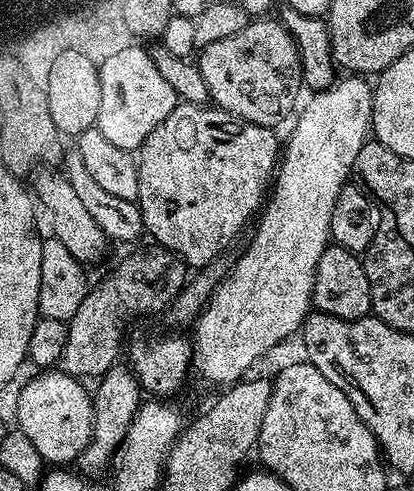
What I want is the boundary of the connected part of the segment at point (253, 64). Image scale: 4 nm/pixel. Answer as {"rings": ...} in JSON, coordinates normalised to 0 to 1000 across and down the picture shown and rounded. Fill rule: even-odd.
{"rings":[[[647,35],[606,41],[585,63],[490,94],[481,108],[473,126],[498,167],[505,200],[524,220],[647,261],[674,257],[671,251],[703,230],[720,202],[720,189],[725,181],[729,183],[732,149],[725,141],[715,84],[674,41]]]}

